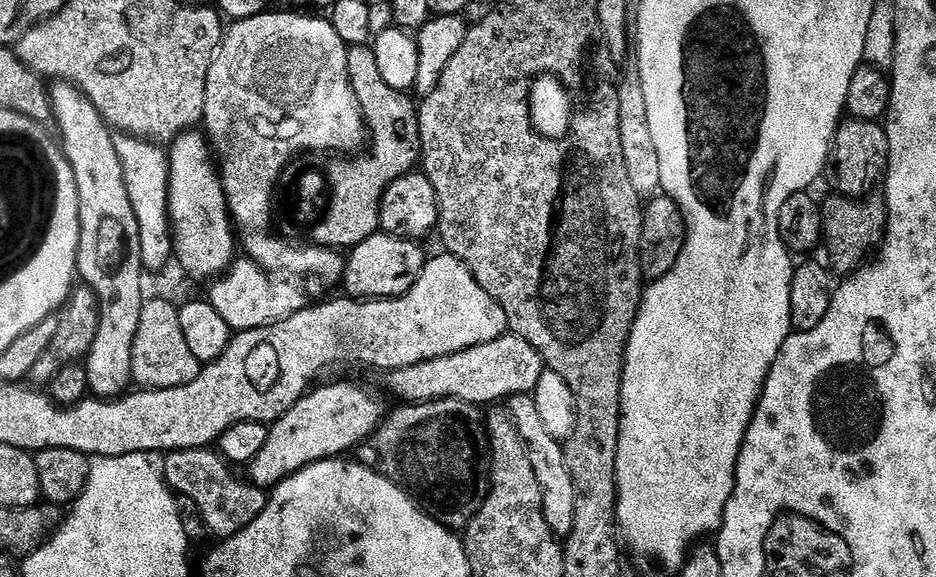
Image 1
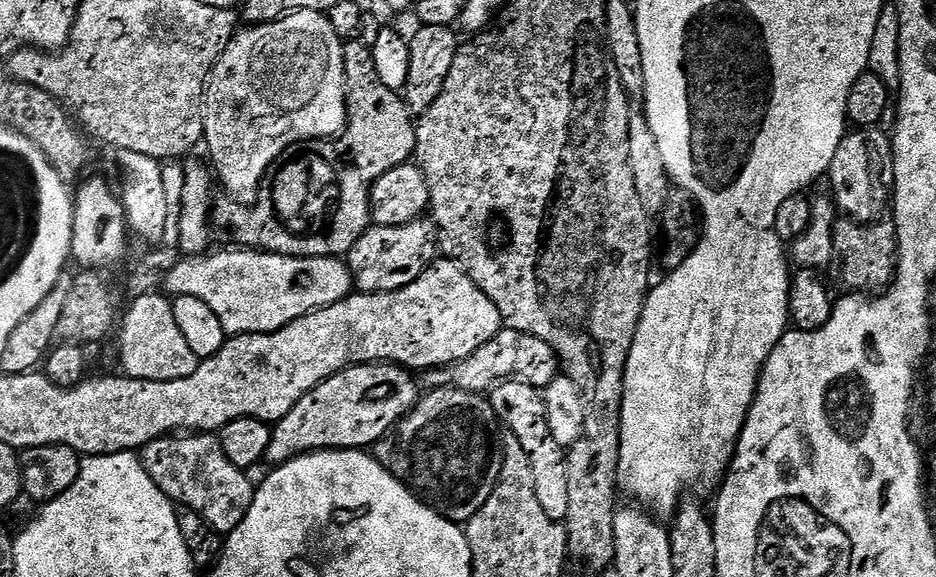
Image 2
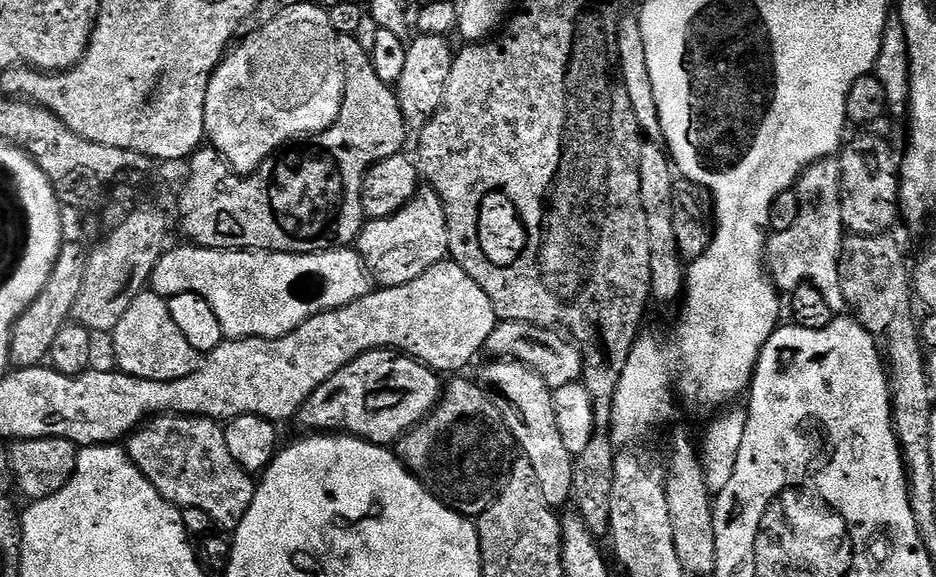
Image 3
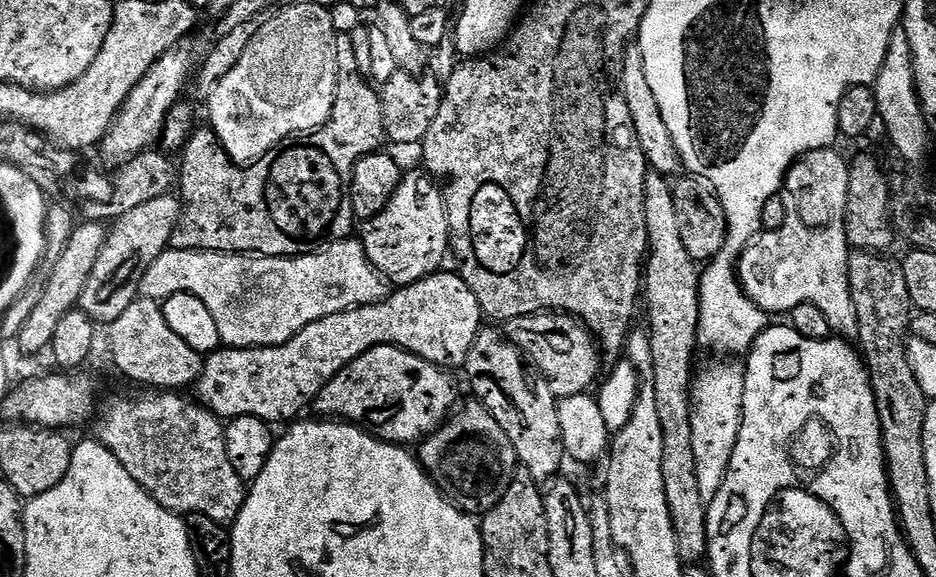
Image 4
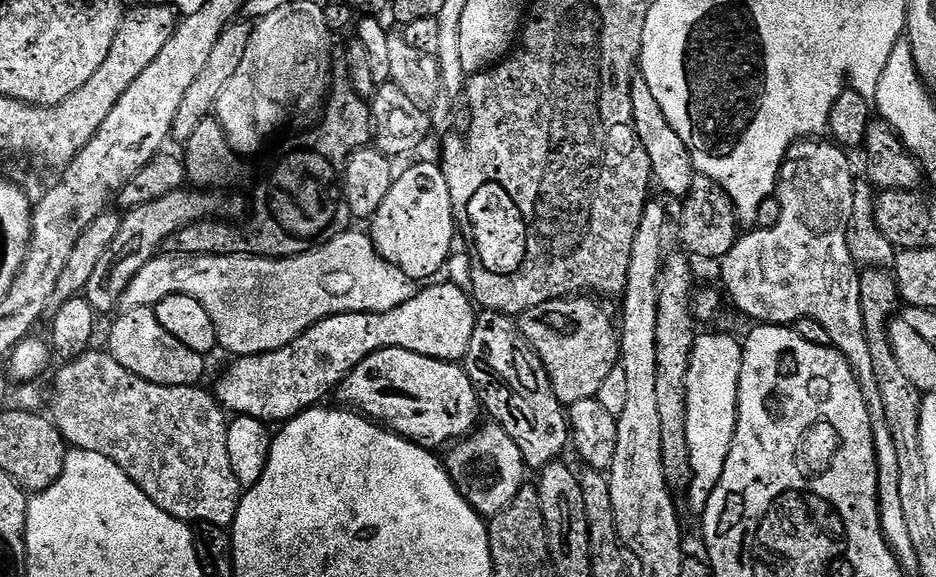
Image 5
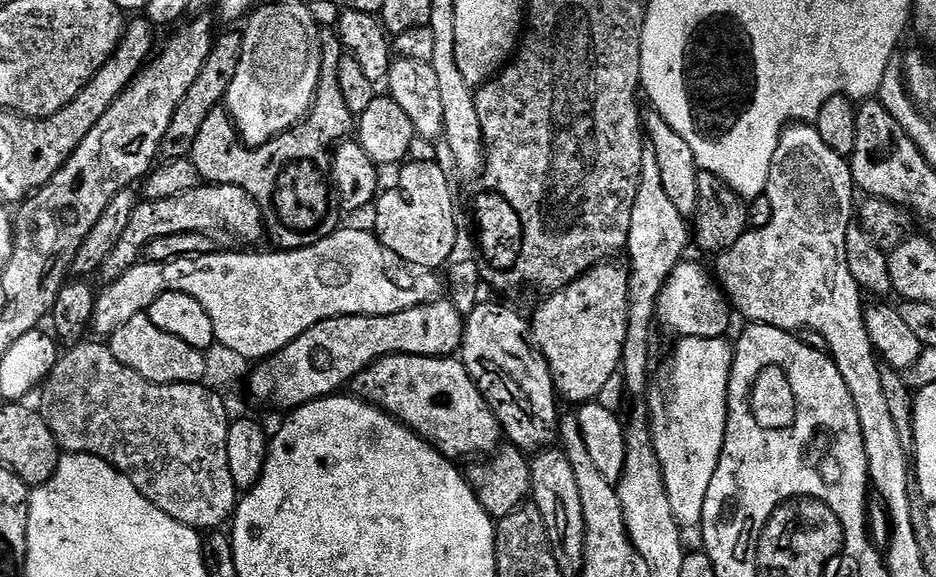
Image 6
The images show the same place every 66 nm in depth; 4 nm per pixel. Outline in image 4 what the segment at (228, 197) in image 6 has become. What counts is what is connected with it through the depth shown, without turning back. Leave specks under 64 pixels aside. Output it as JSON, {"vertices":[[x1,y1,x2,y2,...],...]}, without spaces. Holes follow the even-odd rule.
{"vertices":[[169,194,131,205,121,213,119,219,113,221,77,303,79,309,91,317,93,323,100,326,114,323,137,299,140,282,146,270,171,245,181,207,179,199]]}

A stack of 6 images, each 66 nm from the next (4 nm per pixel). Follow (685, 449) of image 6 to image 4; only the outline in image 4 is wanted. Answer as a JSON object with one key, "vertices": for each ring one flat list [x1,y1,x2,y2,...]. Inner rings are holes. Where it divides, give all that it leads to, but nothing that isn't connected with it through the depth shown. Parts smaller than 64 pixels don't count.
{"vertices":[[736,362,728,363,732,364,712,364,701,372,699,369,692,381,694,462,698,466,698,490,702,490,706,502,712,501,718,490,722,490,744,417,744,368]]}

